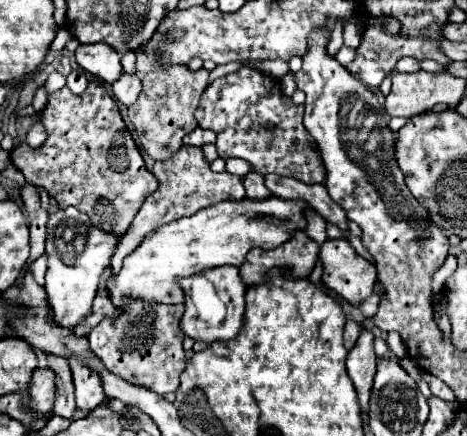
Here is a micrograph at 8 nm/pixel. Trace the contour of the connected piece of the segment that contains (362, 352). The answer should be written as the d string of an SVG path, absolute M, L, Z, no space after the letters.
M363 329L359 341L349 351L345 361L347 373L355 385L359 407L363 413L367 413L369 409L369 395L371 395L371 385L375 377L375 361L377 361L377 355L373 351L373 335L367 329Z

